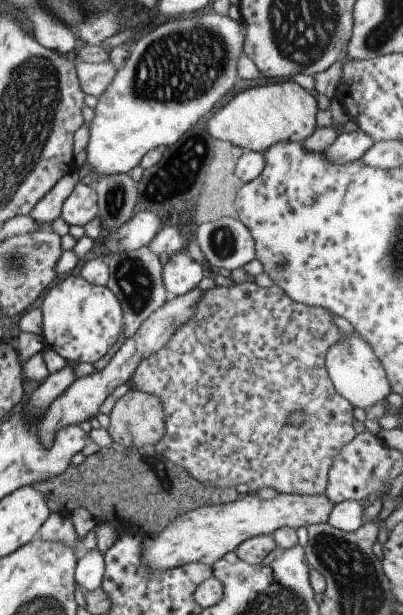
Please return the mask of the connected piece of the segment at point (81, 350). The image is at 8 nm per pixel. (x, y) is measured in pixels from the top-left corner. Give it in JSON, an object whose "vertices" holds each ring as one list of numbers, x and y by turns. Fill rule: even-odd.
{"vertices":[[78,271,71,273,69,278,45,292,40,308,43,312,41,336,45,344,65,360,74,363,93,365,94,362,105,358,113,350,117,340,128,330,118,296,108,286,87,282]]}

